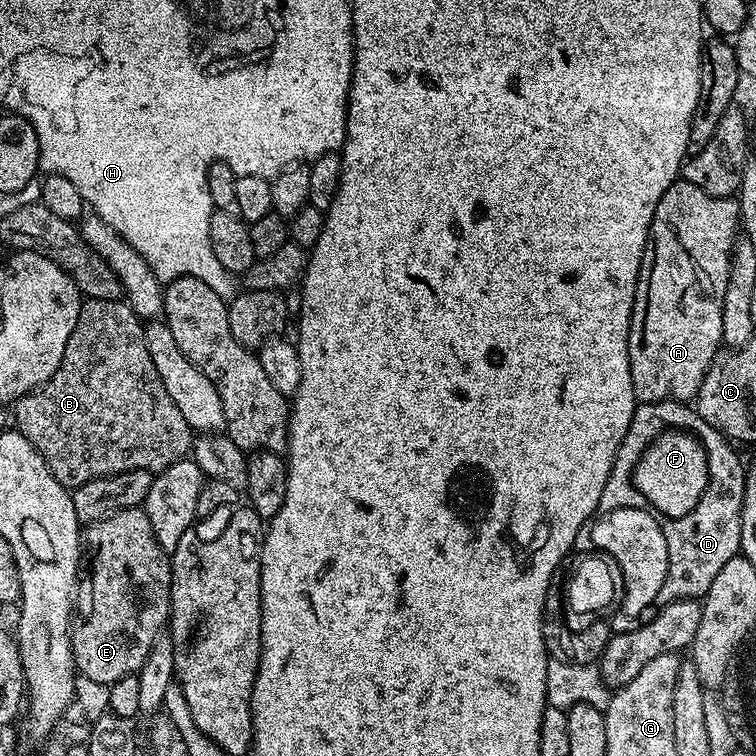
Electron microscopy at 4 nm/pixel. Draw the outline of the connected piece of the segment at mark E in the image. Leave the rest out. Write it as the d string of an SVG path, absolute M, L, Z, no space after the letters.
M143 507L118 510L98 522L87 525L82 532L82 567L76 581L76 595L74 597L74 615L72 618L72 661L76 664L76 671L80 676L93 679L94 682L105 685L118 682L118 678L130 676L139 672L146 662L146 654L154 646L156 640L161 639L163 630L170 620L170 601L172 598L172 561L169 553L158 546L158 538L154 538L154 530L150 530L150 518L146 518Z

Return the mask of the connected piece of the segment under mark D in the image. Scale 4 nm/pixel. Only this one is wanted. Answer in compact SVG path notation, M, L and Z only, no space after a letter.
M700 420L698 426L698 439L708 459L708 485L701 500L685 517L663 521L668 569L666 582L662 582L662 590L658 590L656 599L656 604L660 606L675 600L704 597L710 590L710 582L714 582L718 575L718 570L722 570L722 566L726 566L726 562L730 562L730 558L740 552L740 511L744 501L746 464L740 461L736 453L737 445L714 426L710 426L710 422Z

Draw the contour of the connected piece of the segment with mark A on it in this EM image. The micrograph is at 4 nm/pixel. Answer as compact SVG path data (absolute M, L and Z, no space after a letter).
M677 178L662 194L658 206L654 210L652 225L648 228L648 245L644 248L644 257L640 263L640 277L634 298L634 310L630 322L630 338L628 339L628 353L630 354L630 378L634 382L634 394L641 404L662 402L663 400L678 400L681 402L695 401L698 390L702 386L702 378L706 378L706 370L716 359L722 348L722 298L726 298L726 282L730 274L730 262L738 239L740 222L739 199L726 196L711 196L698 186L694 186L683 178Z

